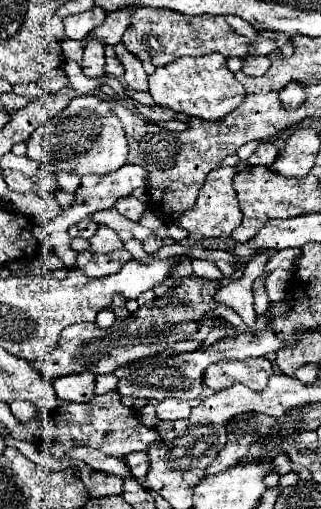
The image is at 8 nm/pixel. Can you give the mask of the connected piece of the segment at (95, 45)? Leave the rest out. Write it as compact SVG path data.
M87 38L85 46L83 46L83 74L87 76L101 76L103 74L103 66L105 66L105 44L99 38Z

